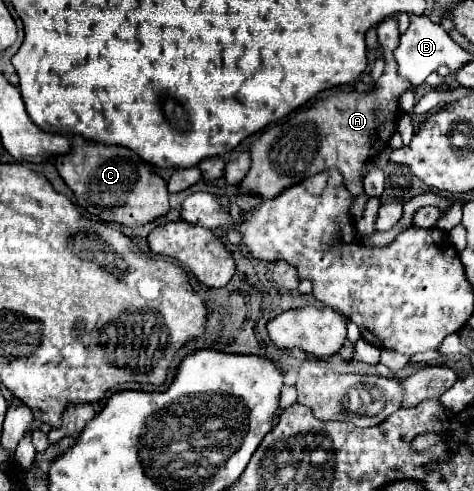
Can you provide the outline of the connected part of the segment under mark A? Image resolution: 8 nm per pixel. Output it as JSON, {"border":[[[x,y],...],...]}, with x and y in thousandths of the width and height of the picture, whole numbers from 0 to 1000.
{"border":[[[829,33],[795,49],[795,77],[812,114],[812,143],[791,175],[778,187],[736,187],[724,196],[724,204],[715,191],[690,204],[669,204],[660,216],[627,220],[584,253],[555,265],[530,293],[534,334],[508,371],[513,391],[542,391],[555,403],[572,403],[584,399],[597,383],[643,367],[648,358],[690,342],[715,342],[732,387],[745,399],[766,395],[762,342],[821,297],[816,289],[838,265],[846,191],[859,183],[876,187],[876,175],[863,163],[850,163],[838,147],[838,122],[829,106],[842,94],[842,61]]]}

